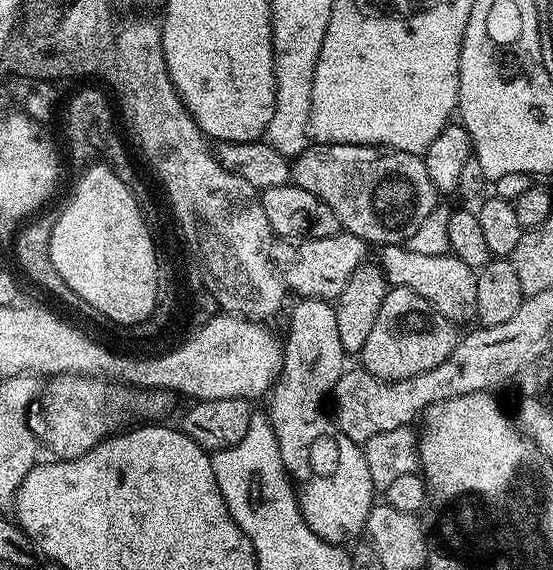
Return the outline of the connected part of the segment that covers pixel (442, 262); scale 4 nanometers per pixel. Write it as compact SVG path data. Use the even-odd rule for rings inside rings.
M409 250L407 254L380 254L380 265L391 287L403 286L416 291L449 322L463 324L462 322L475 321L478 312L476 308L478 276L475 267L464 264L464 260L454 257L449 252L440 256L423 256L420 252Z

